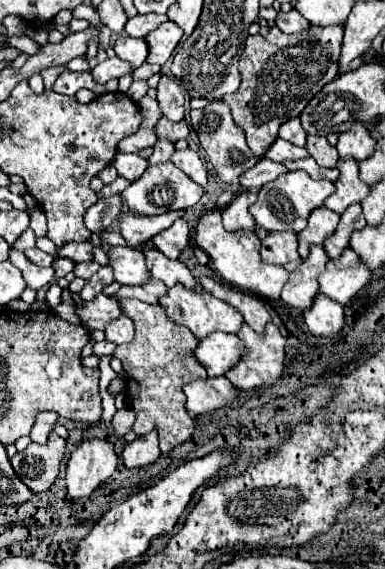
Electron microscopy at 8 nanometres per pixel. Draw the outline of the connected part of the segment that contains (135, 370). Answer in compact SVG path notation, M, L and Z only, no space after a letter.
M118 298L118 301L122 306L124 315L132 318L135 325L135 337L132 342L118 346L116 352L114 352L114 356L122 360L124 372L128 376L126 380L130 384L130 388L126 388L126 406L136 412L136 422L134 422L132 430L136 434L146 434L146 432L156 430L158 436L160 436L160 452L166 454L174 446L184 444L192 436L194 426L196 426L194 418L190 418L186 408L184 408L182 386L188 384L188 382L194 382L194 380L206 380L208 378L204 366L194 358L194 346L198 346L198 340L184 326L178 326L176 322L170 322L170 318L166 318L160 304L147 304L140 302L138 299Z

